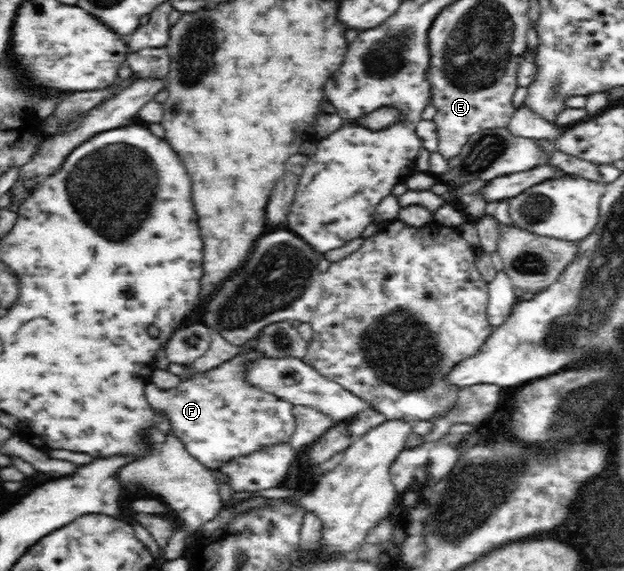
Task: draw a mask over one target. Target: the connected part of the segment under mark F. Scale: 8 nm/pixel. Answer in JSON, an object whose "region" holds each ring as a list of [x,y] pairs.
{"region":[[[263,352],[233,356],[231,360],[225,361],[215,368],[181,379],[178,386],[169,390],[162,390],[153,383],[149,383],[147,386],[145,394],[149,394],[149,403],[165,414],[165,418],[171,424],[171,433],[178,438],[178,441],[184,445],[192,457],[195,457],[207,468],[221,469],[227,462],[239,460],[239,458],[255,454],[259,450],[269,450],[277,444],[288,444],[291,436],[295,434],[297,417],[293,413],[294,404],[261,389],[259,385],[251,383],[251,381],[247,381],[249,370],[257,364],[259,358],[264,356]]]}

